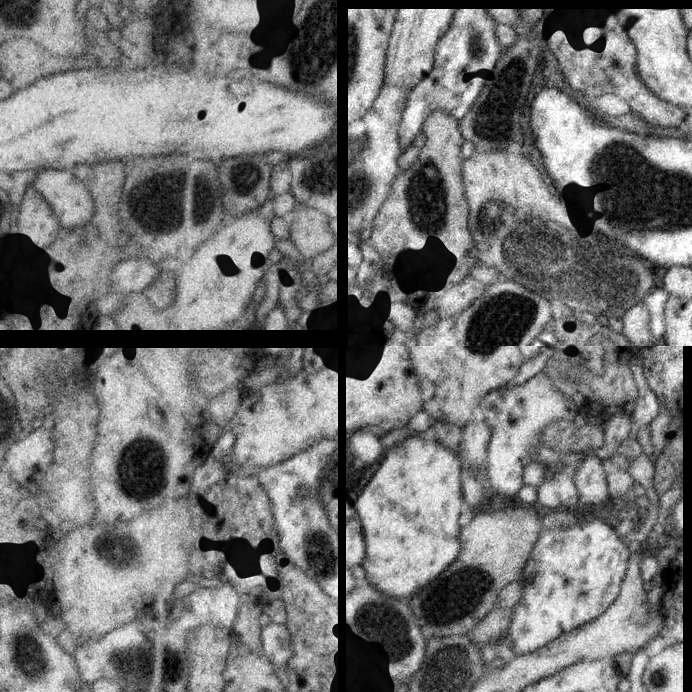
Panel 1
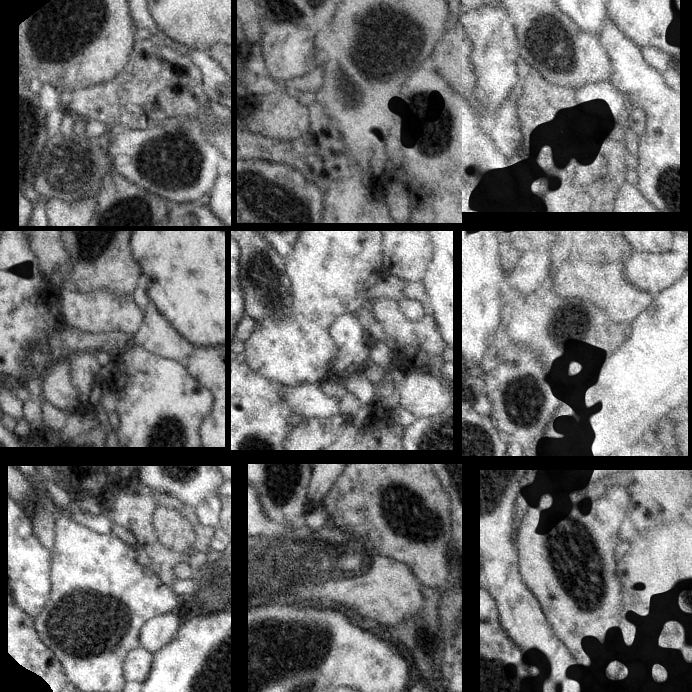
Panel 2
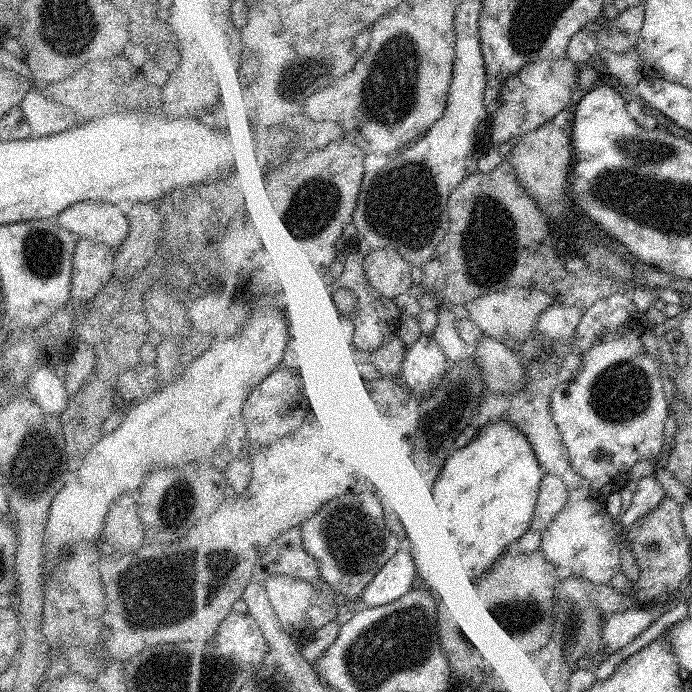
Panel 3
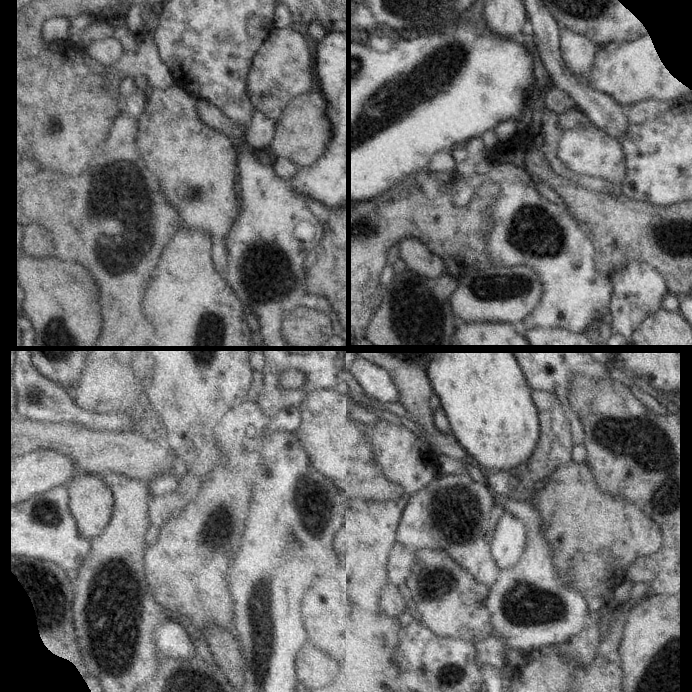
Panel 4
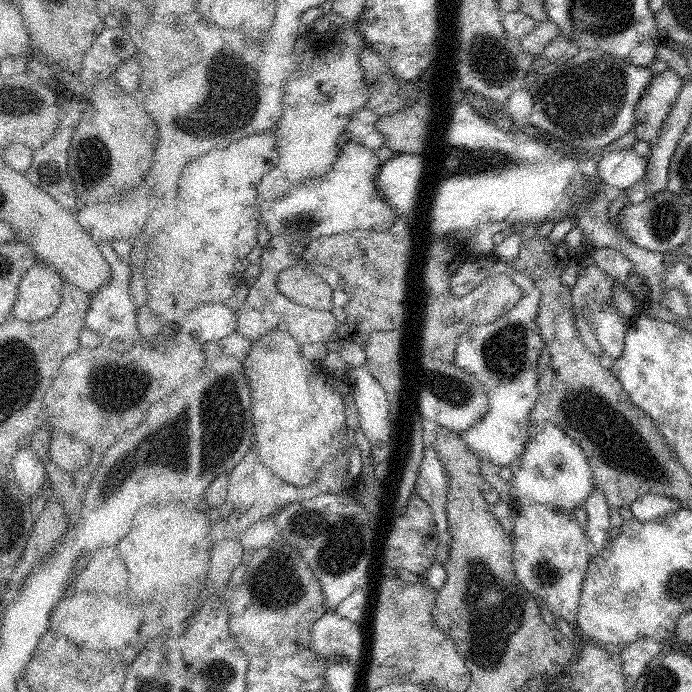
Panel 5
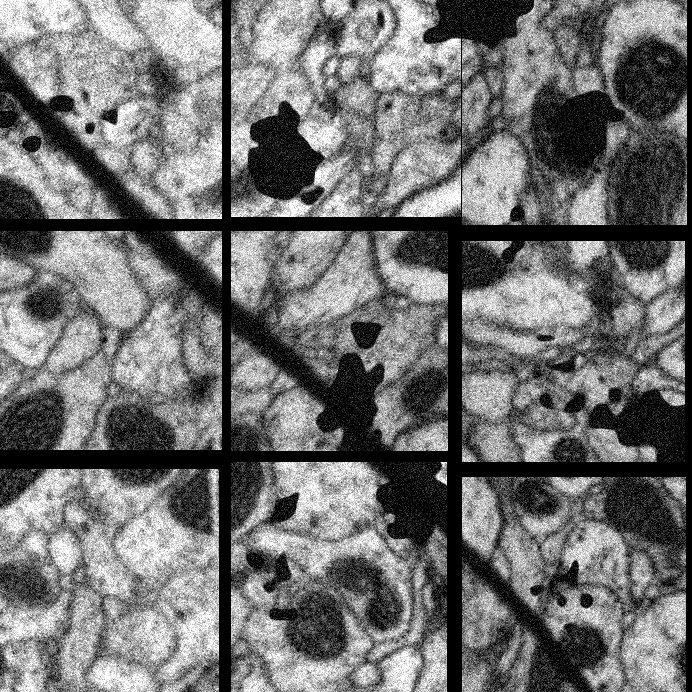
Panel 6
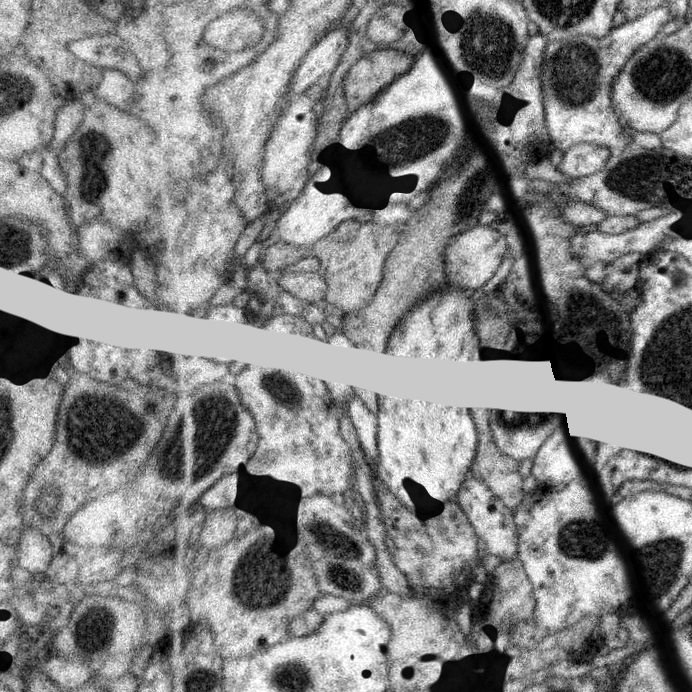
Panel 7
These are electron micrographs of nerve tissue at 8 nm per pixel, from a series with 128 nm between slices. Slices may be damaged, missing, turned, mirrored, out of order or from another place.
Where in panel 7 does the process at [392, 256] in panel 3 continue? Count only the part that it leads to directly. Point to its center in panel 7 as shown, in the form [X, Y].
[307, 286]

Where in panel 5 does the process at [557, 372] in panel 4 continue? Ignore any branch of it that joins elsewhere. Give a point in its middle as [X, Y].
[433, 488]

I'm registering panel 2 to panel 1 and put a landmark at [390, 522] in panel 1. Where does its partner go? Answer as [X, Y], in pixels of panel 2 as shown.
[194, 239]

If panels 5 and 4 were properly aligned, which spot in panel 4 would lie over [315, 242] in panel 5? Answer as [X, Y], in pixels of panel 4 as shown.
[288, 288]

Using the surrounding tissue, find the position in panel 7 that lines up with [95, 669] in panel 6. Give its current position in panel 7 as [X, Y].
[60, 657]

